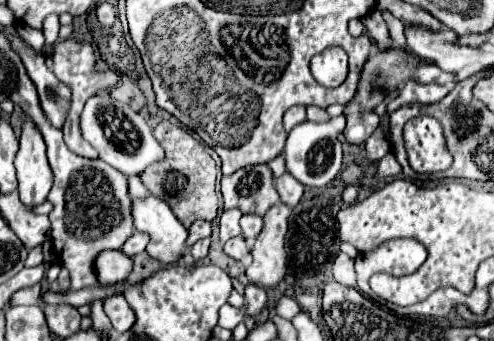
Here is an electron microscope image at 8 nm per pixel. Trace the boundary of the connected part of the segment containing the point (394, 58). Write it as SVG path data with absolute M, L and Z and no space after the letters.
M394 48L394 50L388 50L388 52L380 52L376 50L364 70L362 70L362 76L360 76L360 86L358 86L358 92L354 96L352 102L348 102L344 114L348 118L348 124L344 128L344 136L350 144L364 144L372 134L374 130L378 128L380 120L376 114L372 114L372 108L376 104L380 104L384 100L384 96L396 88L402 88L410 78L416 78L418 82L438 82L438 84L454 84L456 76L450 74L450 72L444 72L440 70L438 66L422 66L418 62L418 56L412 54L412 52L404 52L402 48Z

